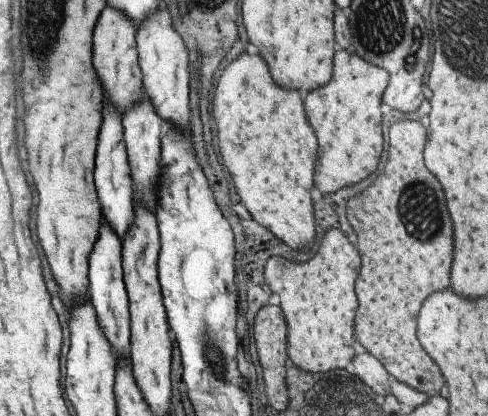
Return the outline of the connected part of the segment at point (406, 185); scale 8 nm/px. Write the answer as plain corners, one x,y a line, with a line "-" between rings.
416,120
391,124
387,131
389,155
385,159
385,169
365,191
347,200
344,212
356,235
354,245
359,251
361,263
361,271
355,279
355,295
359,301
353,321
355,339
383,365
392,379
429,395
433,391
439,391
439,387
443,385
443,377
415,337
415,317
421,307
421,301
431,291
439,291
449,285
453,229
445,207
443,191
437,179
425,169
421,159
426,138
426,129

